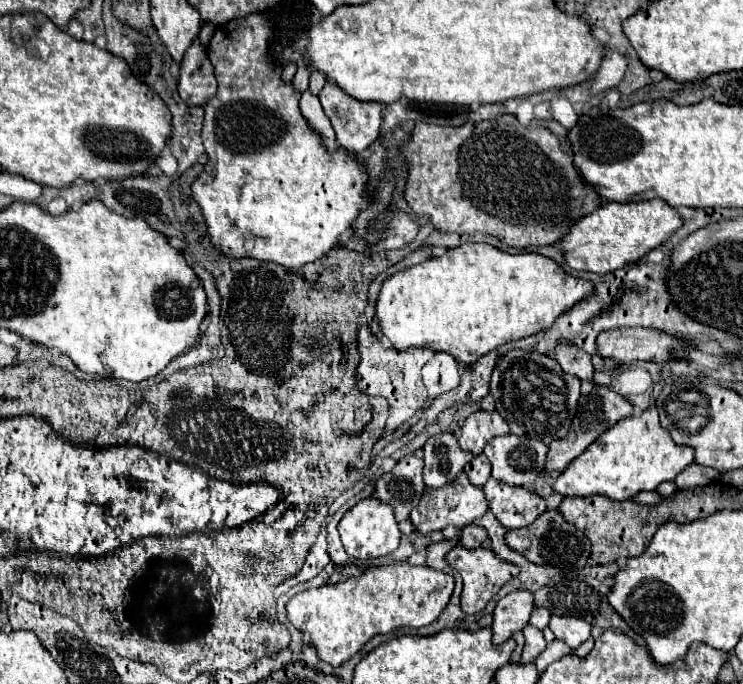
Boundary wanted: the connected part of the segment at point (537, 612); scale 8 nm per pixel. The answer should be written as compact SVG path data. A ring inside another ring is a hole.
M535 608L533 614L531 614L529 624L535 626L535 628L539 628L539 630L545 630L547 624L549 624L549 616L551 616L551 612L547 608Z

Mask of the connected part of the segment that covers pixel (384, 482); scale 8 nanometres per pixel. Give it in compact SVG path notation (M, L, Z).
M409 454L403 456L397 466L391 472L383 474L375 484L375 496L393 506L397 522L409 518L409 512L417 506L417 500L421 500L421 494L425 490L421 470L423 458Z

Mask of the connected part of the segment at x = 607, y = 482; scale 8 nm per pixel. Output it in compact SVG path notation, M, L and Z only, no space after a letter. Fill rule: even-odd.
M649 406L639 418L625 418L603 432L585 454L569 464L553 488L571 498L603 494L611 500L627 500L643 490L655 490L665 480L673 480L689 464L693 464L693 450L675 444L671 434L661 426L657 408Z

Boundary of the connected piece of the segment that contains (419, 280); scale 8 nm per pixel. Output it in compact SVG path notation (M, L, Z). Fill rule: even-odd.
M463 244L447 250L439 258L429 258L389 276L377 296L375 312L381 334L389 338L393 348L429 348L435 352L447 352L455 360L469 366L489 350L509 340L525 338L539 330L551 328L559 314L587 298L591 292L591 282L565 274L561 266L541 254L507 254L489 244Z

